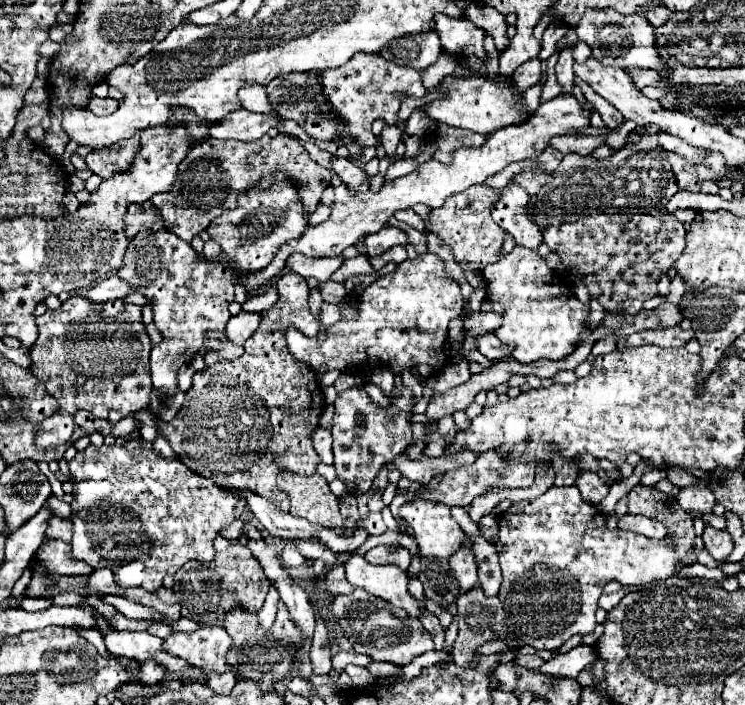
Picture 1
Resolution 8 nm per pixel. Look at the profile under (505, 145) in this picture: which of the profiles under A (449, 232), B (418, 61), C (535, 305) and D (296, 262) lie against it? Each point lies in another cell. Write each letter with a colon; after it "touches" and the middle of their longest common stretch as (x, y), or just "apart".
A: touches (455, 194)
B: apart
C: apart
D: touches (309, 256)

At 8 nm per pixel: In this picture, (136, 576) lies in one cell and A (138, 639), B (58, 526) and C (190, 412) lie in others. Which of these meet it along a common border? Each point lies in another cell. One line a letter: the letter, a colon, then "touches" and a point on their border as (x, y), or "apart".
A: apart
B: touches (71, 530)
C: touches (204, 476)

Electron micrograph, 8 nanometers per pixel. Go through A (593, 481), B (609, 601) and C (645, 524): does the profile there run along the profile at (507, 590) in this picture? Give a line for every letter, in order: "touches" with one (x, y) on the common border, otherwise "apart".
A: touches (582, 497)
B: touches (630, 585)
C: touches (641, 534)

